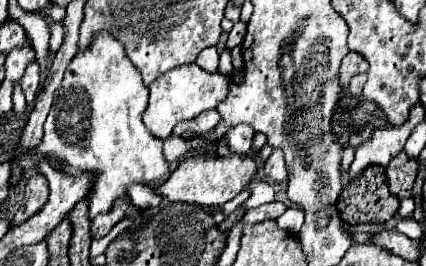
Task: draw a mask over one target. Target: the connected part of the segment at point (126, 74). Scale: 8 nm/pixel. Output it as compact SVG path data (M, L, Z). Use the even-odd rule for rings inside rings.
M110 31L96 33L90 45L72 59L72 65L68 65L64 79L54 93L54 105L44 123L44 139L42 145L36 147L36 151L54 153L54 157L60 159L66 167L78 171L86 169L96 175L92 193L88 193L90 219L96 217L96 213L106 213L116 199L128 197L126 187L130 183L154 185L168 173L168 161L162 155L162 139L154 137L142 123L146 105L148 105L148 89L140 81L140 73L136 73L132 61L128 61L124 45L118 39L114 39Z

